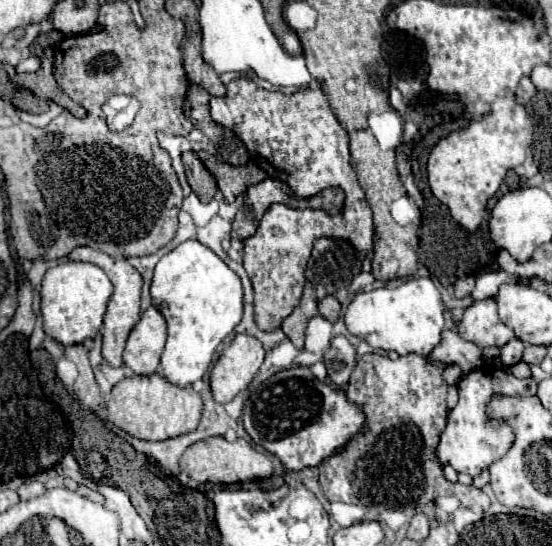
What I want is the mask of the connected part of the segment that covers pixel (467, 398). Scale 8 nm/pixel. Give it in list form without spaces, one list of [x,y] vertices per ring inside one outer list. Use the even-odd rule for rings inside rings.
[[[492,365],[492,367],[478,367],[464,375],[458,383],[458,403],[456,407],[448,413],[448,425],[440,435],[440,443],[436,447],[436,457],[438,463],[452,465],[458,473],[468,473],[476,477],[482,469],[490,467],[498,457],[510,449],[514,441],[514,433],[508,425],[490,425],[486,417],[486,403],[492,397],[492,393],[504,393],[512,397],[526,397],[526,395],[536,395],[536,381],[534,379],[516,379],[514,375],[506,373],[502,367]]]

